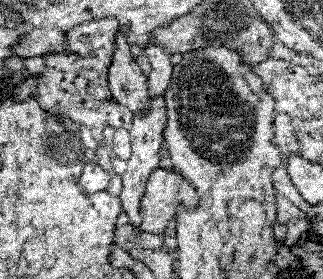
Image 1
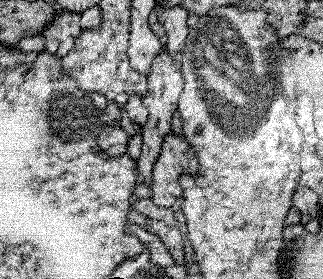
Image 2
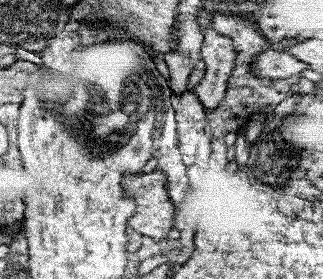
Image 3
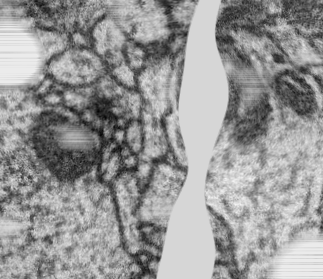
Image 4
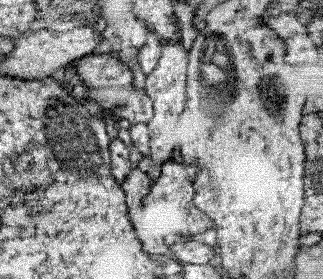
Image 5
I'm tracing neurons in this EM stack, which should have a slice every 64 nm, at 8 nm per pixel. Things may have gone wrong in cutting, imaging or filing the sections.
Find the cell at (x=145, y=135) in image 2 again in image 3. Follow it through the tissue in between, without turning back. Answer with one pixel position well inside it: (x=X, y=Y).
(x=193, y=148)

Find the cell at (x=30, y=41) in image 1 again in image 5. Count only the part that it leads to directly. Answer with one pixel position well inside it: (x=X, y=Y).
(x=97, y=71)

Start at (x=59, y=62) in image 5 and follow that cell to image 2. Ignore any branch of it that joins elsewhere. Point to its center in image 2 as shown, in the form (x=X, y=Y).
(x=15, y=17)

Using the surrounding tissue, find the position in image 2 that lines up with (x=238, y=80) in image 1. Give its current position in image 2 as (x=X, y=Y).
(x=259, y=52)

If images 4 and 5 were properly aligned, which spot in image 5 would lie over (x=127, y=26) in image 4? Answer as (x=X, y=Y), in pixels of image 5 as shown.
(x=152, y=30)

